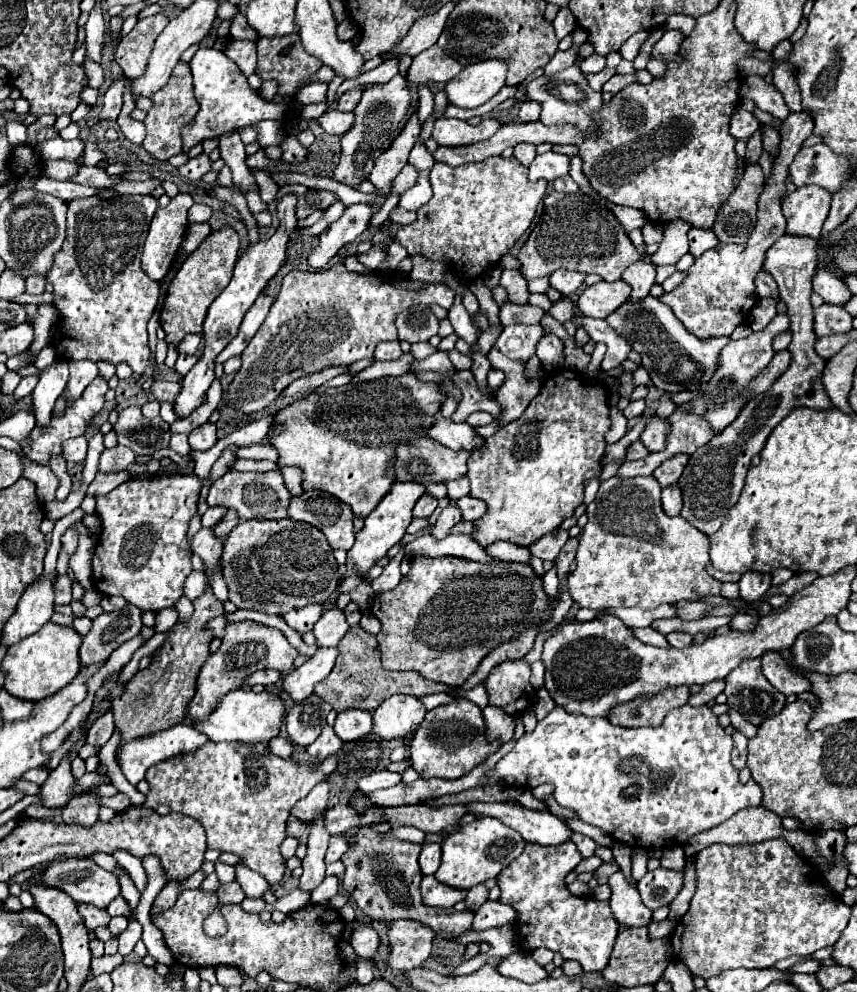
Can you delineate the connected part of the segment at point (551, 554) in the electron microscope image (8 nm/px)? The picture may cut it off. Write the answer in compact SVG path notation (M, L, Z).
M557 528L555 532L551 532L551 534L543 536L541 540L537 540L537 542L531 546L531 554L533 554L535 558L551 560L551 562L553 562L553 560L557 558L559 550L565 546L565 542L567 542L567 540L569 540L567 530Z

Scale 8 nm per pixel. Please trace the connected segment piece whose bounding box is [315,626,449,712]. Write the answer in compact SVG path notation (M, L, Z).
M353 626L347 630L343 640L337 646L339 656L337 656L337 666L331 670L331 674L321 680L315 686L315 694L329 702L335 712L343 712L349 708L359 708L359 710L375 710L385 698L393 694L409 694L409 696L427 696L435 692L445 692L449 686L425 680L413 672L387 672L381 666L379 660L379 646L373 634L365 632L361 626Z

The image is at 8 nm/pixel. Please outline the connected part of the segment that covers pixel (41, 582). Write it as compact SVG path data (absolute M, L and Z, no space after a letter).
M41 576L33 586L21 596L15 614L3 628L1 646L13 646L23 638L37 632L53 614L53 578Z

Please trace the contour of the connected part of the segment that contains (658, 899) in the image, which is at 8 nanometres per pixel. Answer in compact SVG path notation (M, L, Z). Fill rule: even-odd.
M657 868L653 872L647 872L637 882L641 902L649 910L655 910L659 906L667 906L679 894L681 886L683 886L683 874L667 870L667 868Z

